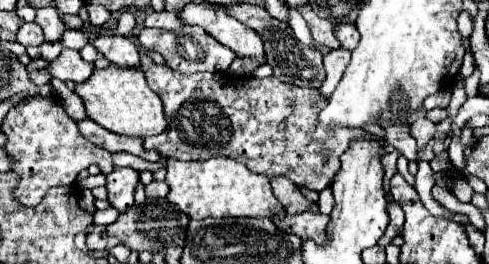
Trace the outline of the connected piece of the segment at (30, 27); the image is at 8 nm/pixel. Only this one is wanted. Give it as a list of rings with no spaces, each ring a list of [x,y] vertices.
[[[25,22],[17,32],[17,42],[23,46],[43,44],[43,30],[35,22]]]

